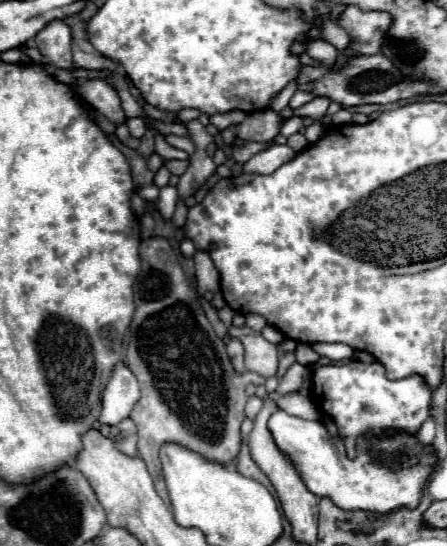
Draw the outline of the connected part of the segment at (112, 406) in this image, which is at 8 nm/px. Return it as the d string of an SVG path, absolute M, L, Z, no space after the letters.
M118 362L102 392L102 412L98 420L110 426L118 424L118 420L130 416L130 410L138 402L138 396L140 388L136 376L124 362Z

